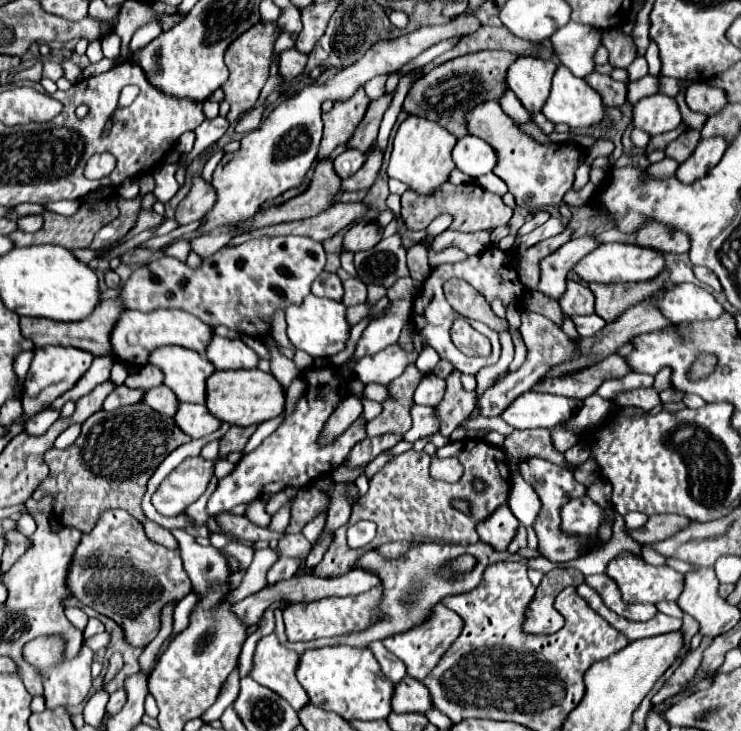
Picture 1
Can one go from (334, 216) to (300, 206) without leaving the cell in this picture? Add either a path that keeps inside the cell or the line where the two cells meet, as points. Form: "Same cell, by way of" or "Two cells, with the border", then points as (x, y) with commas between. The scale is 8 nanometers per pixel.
Two cells, with the border (246, 230), (251, 232), (252, 230), (269, 225), (317, 216), (321, 211), (332, 206), (333, 203)

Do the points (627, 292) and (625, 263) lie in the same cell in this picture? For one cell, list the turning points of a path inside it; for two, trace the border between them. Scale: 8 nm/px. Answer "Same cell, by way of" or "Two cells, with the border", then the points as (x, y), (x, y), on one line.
Two cells, with the border (588, 285), (590, 282), (617, 284), (648, 281), (649, 279), (654, 279), (655, 277), (657, 277), (657, 275), (660, 275), (667, 267)

